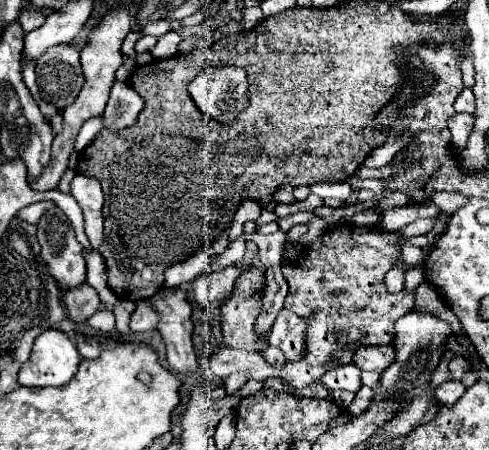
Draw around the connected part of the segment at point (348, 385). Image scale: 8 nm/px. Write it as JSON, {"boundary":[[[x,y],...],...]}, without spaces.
{"boundary":[[[347,363],[347,365],[333,365],[331,369],[325,371],[325,375],[321,377],[321,383],[331,389],[331,391],[353,391],[357,393],[361,387],[361,371],[357,369],[357,365]]]}

